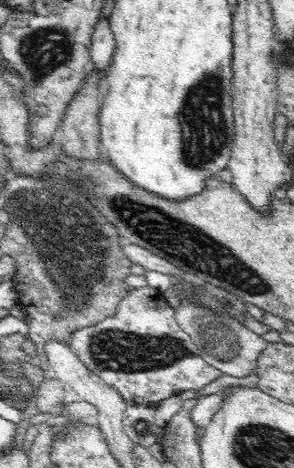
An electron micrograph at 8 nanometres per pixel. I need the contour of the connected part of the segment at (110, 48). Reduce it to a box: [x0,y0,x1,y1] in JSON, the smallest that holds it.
[89,18,114,73]

